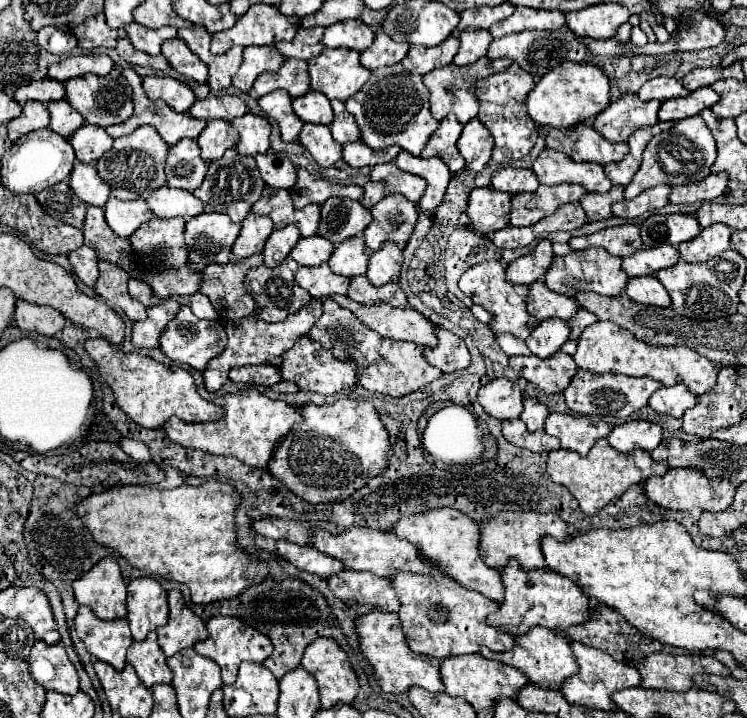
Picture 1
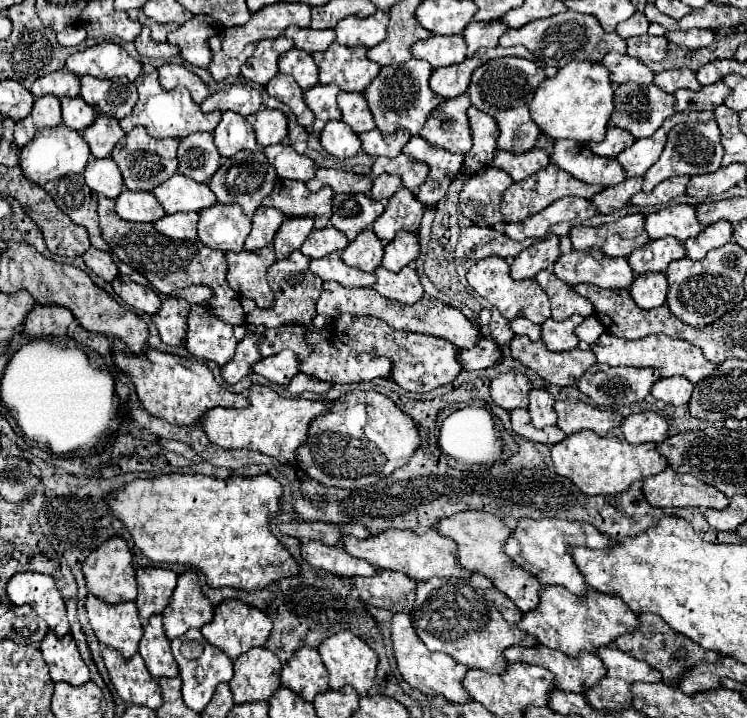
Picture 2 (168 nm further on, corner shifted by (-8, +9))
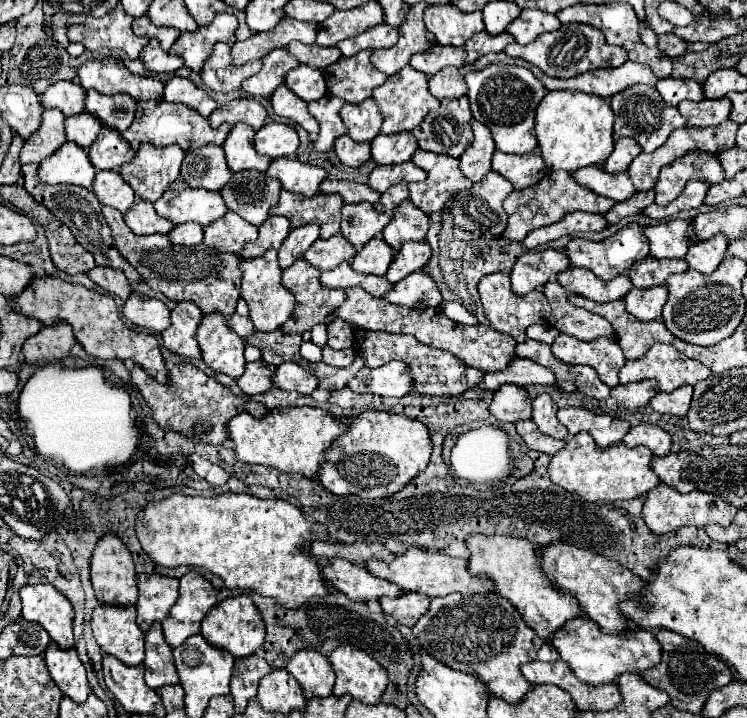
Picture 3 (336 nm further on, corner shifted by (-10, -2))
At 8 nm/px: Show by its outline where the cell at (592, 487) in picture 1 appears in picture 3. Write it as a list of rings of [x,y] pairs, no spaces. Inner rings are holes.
[[[577,434],[571,436],[565,444],[563,450],[559,450],[551,462],[549,462],[549,476],[555,484],[559,484],[565,490],[571,490],[575,494],[579,494],[583,500],[587,502],[615,502],[615,500],[631,500],[637,498],[641,494],[647,494],[649,490],[653,490],[661,480],[659,476],[655,476],[655,472],[651,470],[649,462],[651,462],[653,454],[649,448],[627,448],[623,442],[621,444],[613,444],[607,448],[599,448],[595,444],[595,440],[589,434]]]

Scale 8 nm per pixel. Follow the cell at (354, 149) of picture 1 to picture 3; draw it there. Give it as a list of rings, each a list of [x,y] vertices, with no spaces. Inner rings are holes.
[[[411,132],[401,134],[379,134],[371,140],[371,156],[377,164],[401,164],[411,158],[417,150],[417,140]]]

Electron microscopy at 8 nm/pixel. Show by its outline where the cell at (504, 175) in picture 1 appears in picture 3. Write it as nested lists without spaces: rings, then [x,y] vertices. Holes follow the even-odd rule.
[[[495,150],[493,170],[505,176],[515,190],[523,190],[537,184],[545,176],[547,166],[539,154],[517,156],[517,154],[503,154]]]

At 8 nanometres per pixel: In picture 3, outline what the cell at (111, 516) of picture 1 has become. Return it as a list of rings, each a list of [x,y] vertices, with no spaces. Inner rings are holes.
[[[231,492],[211,498],[171,494],[143,508],[135,532],[157,566],[203,568],[219,576],[229,590],[253,590],[275,598],[285,608],[299,608],[311,596],[327,594],[321,566],[299,548],[305,540],[327,540],[327,530],[309,522],[297,506],[281,498],[263,500]]]

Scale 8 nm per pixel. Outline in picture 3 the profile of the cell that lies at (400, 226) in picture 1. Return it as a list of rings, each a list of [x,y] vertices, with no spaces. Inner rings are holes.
[[[409,200],[395,208],[391,222],[383,230],[383,240],[397,252],[403,242],[423,240],[429,228],[429,216],[415,208]]]

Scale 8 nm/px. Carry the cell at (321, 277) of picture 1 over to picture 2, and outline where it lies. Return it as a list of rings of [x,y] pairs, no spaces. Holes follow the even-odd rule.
[[[331,253],[321,259],[311,259],[311,271],[323,281],[337,281],[345,287],[371,287],[375,283],[373,273],[365,273],[361,269],[345,265],[339,253]]]

